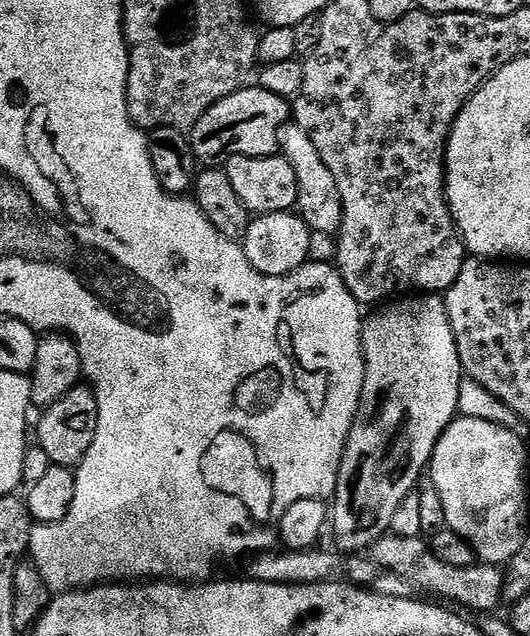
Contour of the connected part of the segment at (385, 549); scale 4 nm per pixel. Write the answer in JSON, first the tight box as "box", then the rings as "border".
{"box":[371,534,505,614],"border":[[[386,534],[372,545],[371,558],[379,562],[379,566],[391,570],[391,574],[407,578],[414,589],[423,588],[435,596],[443,596],[447,600],[463,604],[473,612],[493,614],[503,604],[505,574],[498,565],[474,562],[467,566],[447,566],[447,562],[439,562],[439,558],[435,558],[432,547],[421,536],[399,538]]]}

